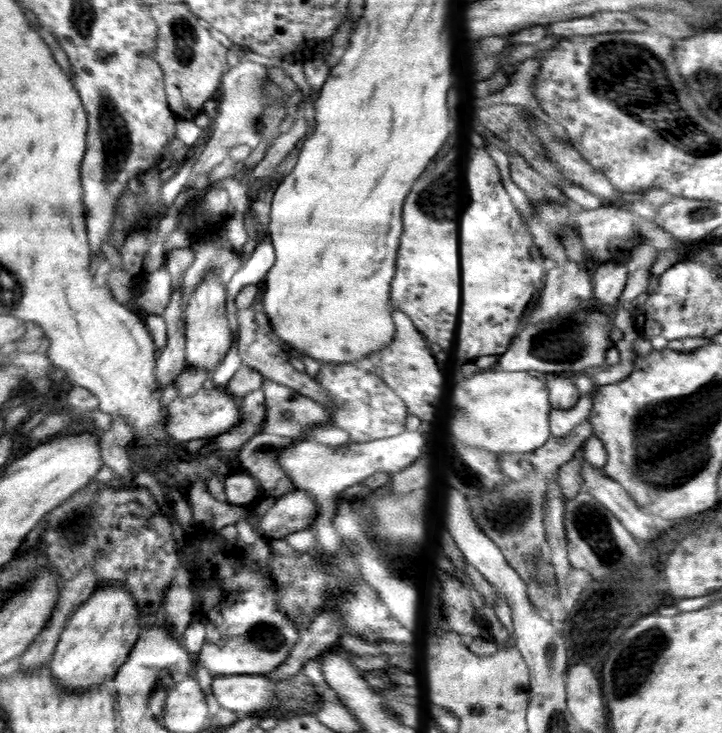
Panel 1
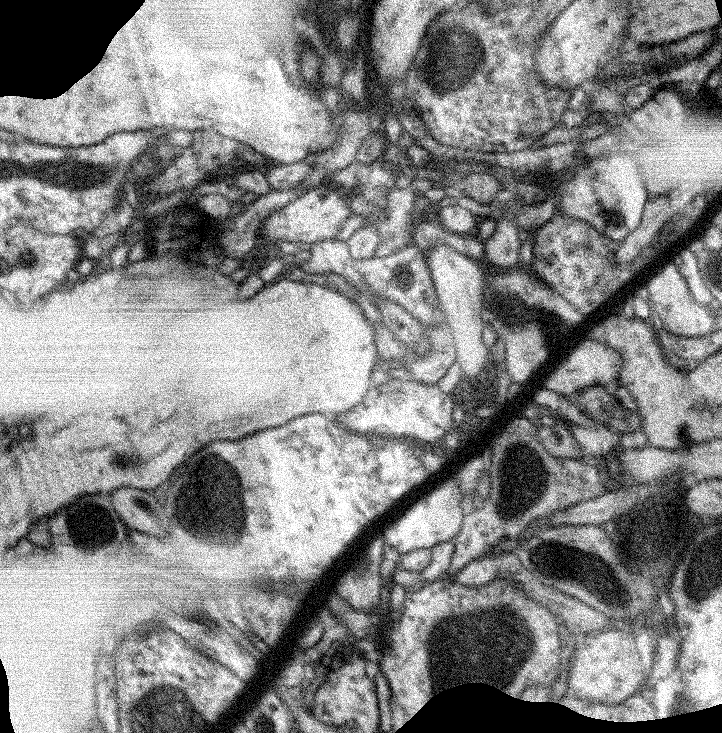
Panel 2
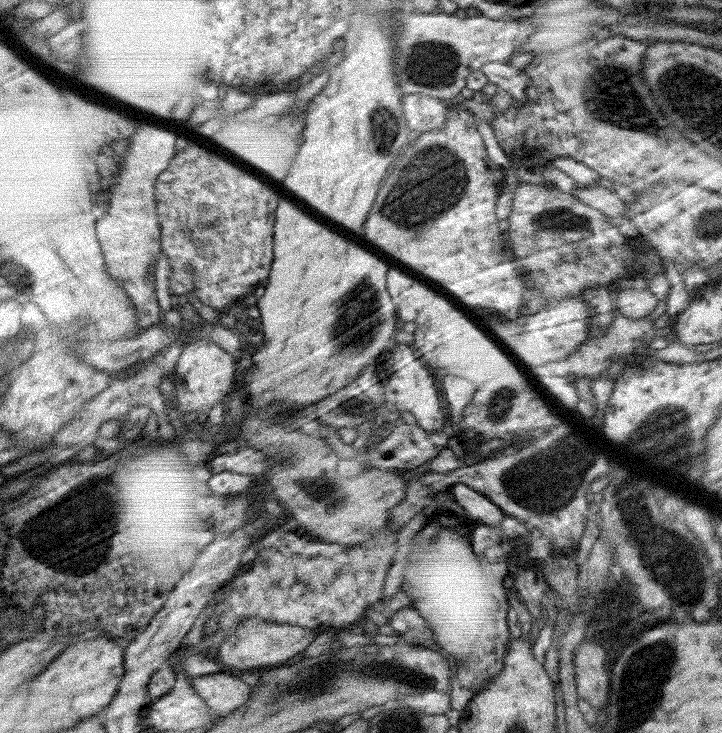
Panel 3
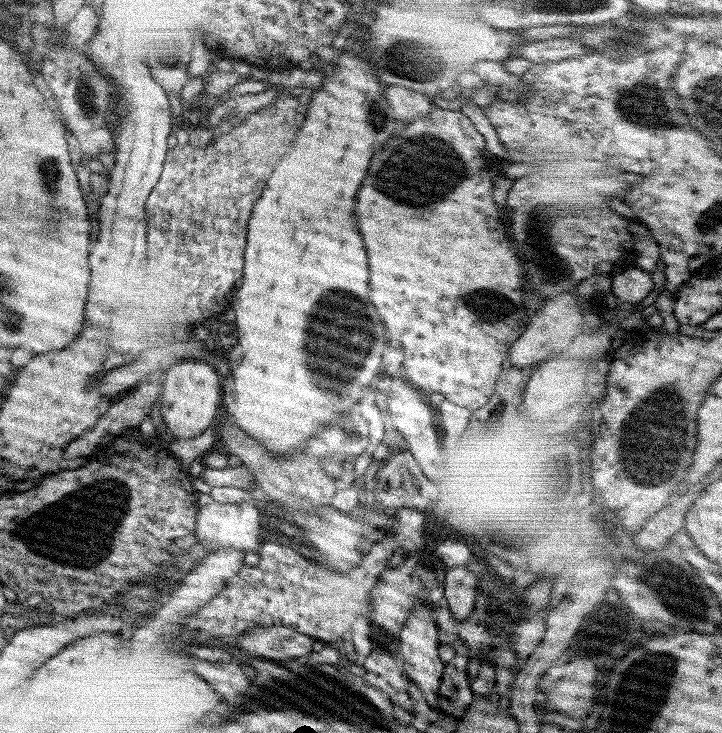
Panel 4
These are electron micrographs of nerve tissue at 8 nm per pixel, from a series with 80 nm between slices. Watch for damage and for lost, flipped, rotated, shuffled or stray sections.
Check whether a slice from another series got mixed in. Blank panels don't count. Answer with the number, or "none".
none

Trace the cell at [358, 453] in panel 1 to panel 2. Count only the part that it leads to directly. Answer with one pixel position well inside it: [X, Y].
[457, 281]

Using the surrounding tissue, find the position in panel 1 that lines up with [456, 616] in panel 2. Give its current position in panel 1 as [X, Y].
[628, 434]

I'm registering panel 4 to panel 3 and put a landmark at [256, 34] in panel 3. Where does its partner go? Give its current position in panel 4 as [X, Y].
[263, 11]

